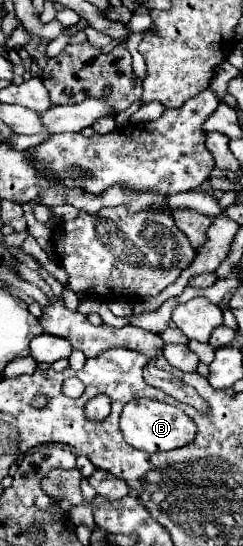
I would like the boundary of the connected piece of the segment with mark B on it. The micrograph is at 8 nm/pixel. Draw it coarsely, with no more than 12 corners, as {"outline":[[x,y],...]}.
{"outline":[[157,399],[123,407],[125,441],[147,453],[179,449],[197,435],[181,409]]}

